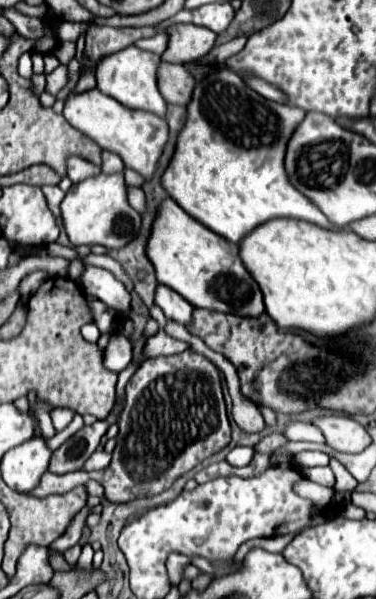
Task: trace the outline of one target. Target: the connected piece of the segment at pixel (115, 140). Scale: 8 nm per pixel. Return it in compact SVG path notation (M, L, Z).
M98 89L70 93L66 97L62 115L72 127L82 131L84 135L90 135L90 139L94 139L94 143L98 143L102 149L120 155L126 167L138 171L142 177L152 177L162 147L168 141L168 125L162 117L150 115L148 111L130 111L128 107L122 107L122 103L118 103L116 99L100 93Z

